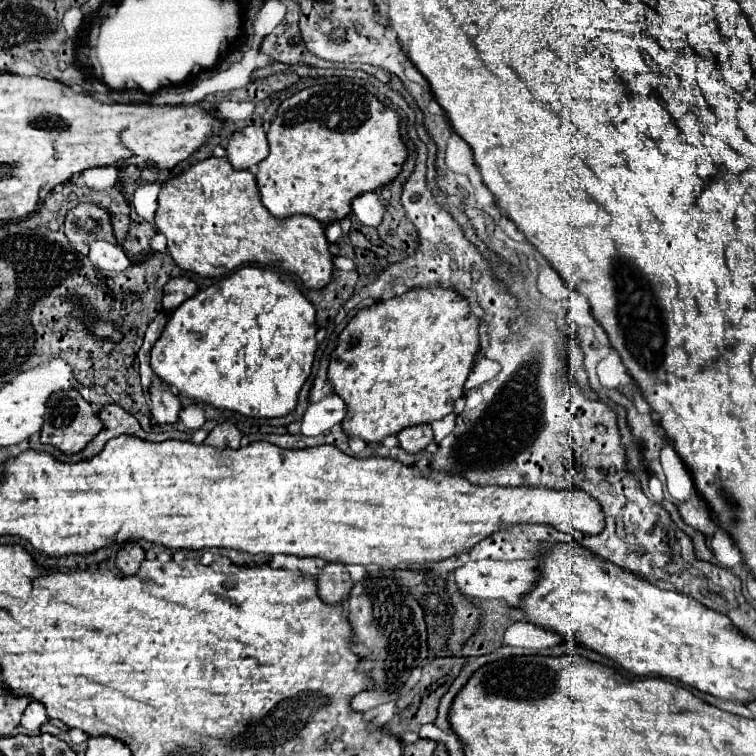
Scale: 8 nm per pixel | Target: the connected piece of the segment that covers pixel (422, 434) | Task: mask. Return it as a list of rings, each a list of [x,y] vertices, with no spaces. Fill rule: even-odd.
[[[418,424],[418,426],[410,426],[410,428],[404,428],[400,434],[398,434],[398,440],[400,440],[400,446],[410,452],[410,454],[416,454],[420,450],[424,450],[430,442],[432,442],[434,434],[432,434],[432,428],[430,424]]]

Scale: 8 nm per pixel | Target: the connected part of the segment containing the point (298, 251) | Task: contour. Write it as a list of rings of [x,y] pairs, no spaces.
[[[206,158],[194,164],[190,170],[170,178],[162,184],[158,194],[158,210],[156,210],[156,226],[168,240],[168,252],[174,262],[190,272],[200,276],[224,276],[234,272],[246,264],[274,264],[286,272],[294,272],[302,278],[308,288],[322,288],[332,280],[332,254],[328,250],[328,240],[324,236],[324,228],[312,216],[272,216],[260,200],[256,176],[250,170],[234,170],[228,164],[228,158]]]

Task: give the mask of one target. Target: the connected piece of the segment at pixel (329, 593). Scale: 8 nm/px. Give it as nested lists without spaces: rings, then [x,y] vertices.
[[[328,562],[318,576],[318,594],[326,604],[338,604],[352,590],[352,578],[344,564]]]

